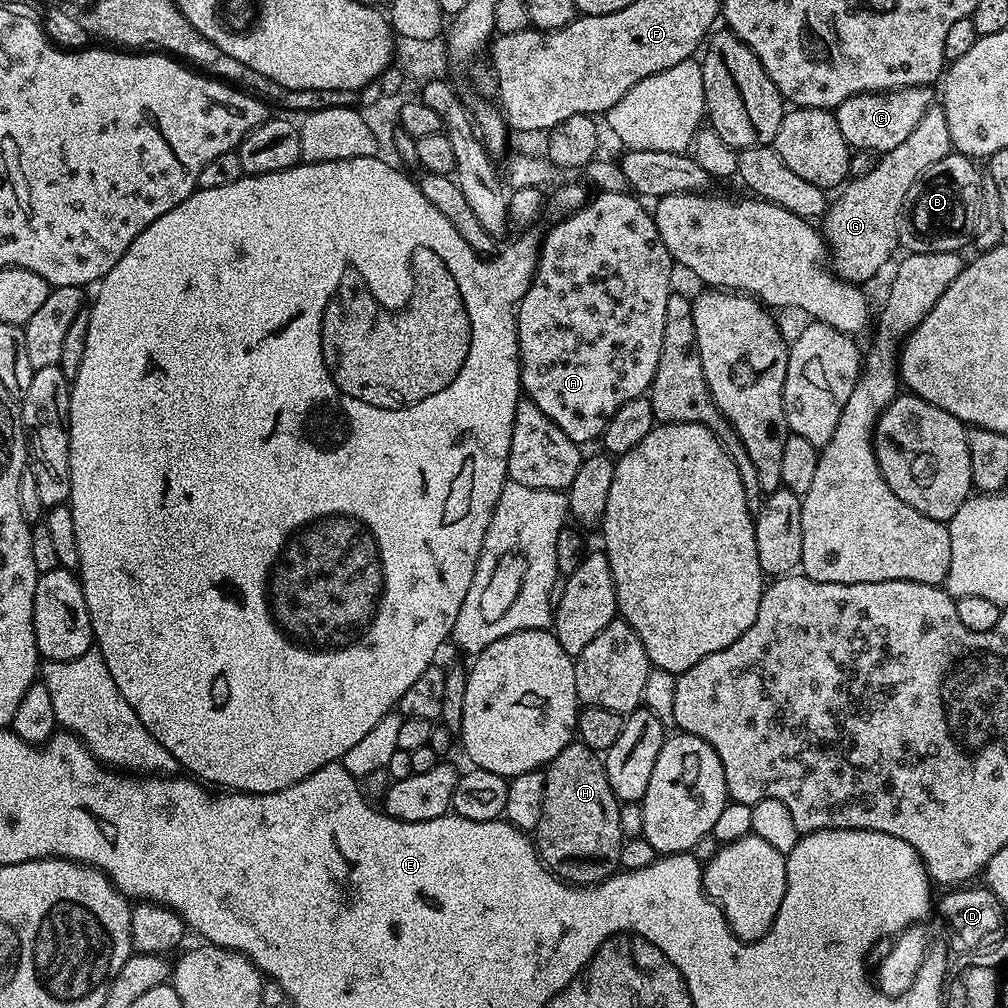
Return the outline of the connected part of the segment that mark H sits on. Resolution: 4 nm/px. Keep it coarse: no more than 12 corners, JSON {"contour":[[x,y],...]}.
{"contour":[[579,740],[544,773],[537,855],[565,883],[619,867],[620,801]]}

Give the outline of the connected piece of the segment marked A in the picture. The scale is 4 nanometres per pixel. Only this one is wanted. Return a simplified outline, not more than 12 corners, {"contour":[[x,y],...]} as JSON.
{"contour":[[597,191],[542,236],[523,395],[574,444],[645,395],[672,255]]}

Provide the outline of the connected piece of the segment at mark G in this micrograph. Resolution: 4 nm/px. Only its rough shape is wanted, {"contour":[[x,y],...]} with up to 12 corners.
{"contour":[[943,107],[829,203],[830,268],[857,286],[896,252],[902,202],[953,151]]}

